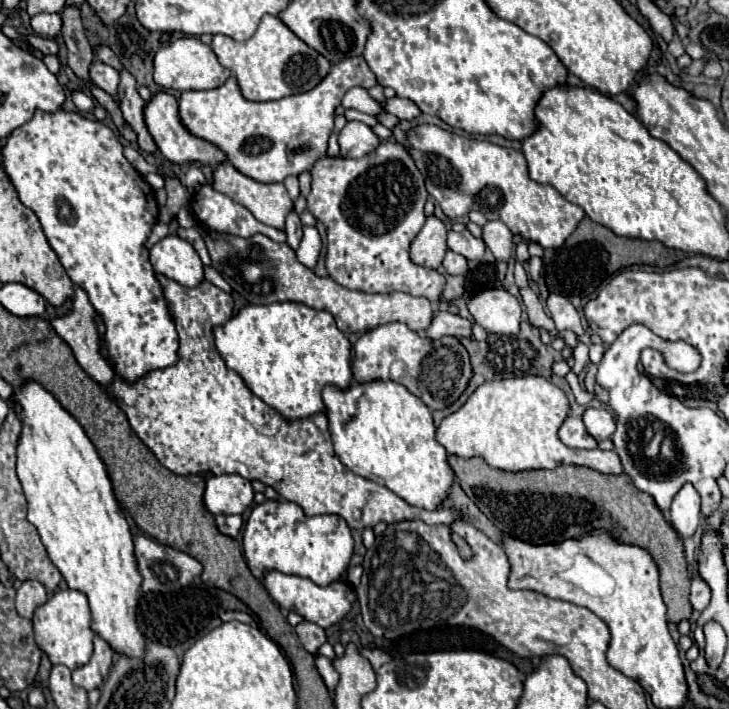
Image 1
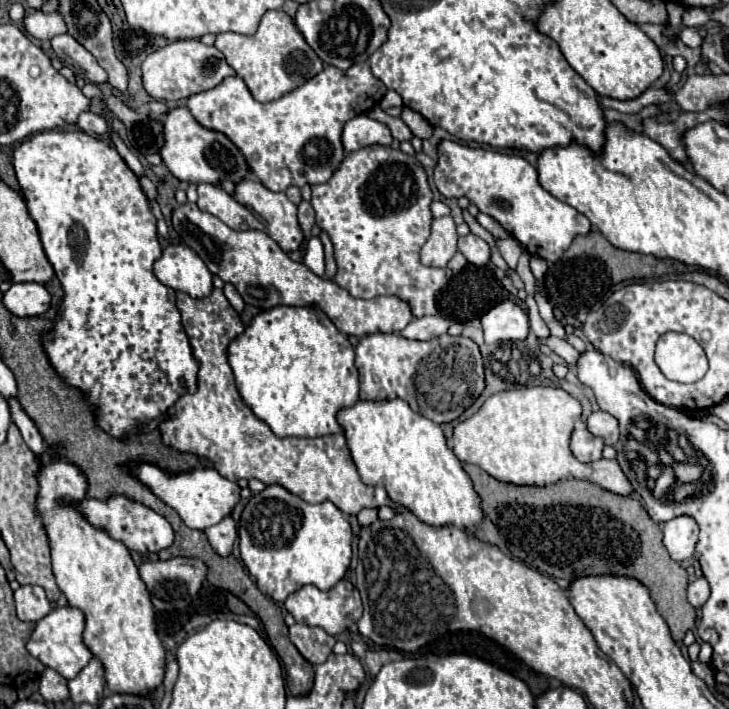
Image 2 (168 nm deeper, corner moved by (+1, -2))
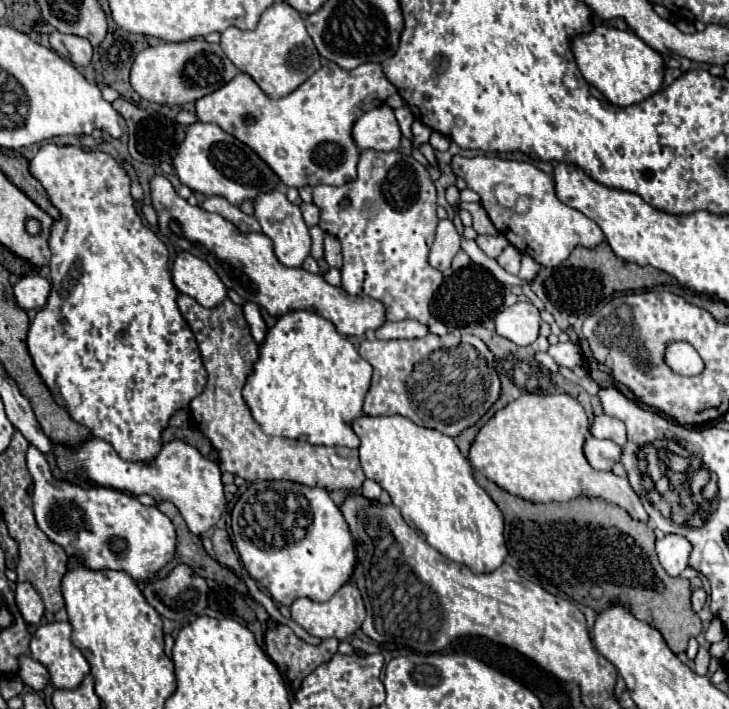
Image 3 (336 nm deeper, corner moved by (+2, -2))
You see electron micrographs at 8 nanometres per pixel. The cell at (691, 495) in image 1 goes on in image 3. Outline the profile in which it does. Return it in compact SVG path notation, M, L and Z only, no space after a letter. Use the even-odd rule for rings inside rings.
M665 534L661 540L657 540L657 554L667 574L679 576L689 564L691 542L679 534Z

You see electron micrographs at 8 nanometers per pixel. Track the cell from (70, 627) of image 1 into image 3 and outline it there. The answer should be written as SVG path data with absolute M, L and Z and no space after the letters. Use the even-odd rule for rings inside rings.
M51 622L37 628L31 640L31 656L45 664L55 688L77 688L85 674L89 674L89 662L79 648L71 642L69 622Z

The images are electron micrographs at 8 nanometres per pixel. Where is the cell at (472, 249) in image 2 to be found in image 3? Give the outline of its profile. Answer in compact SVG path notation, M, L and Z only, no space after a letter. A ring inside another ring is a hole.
M501 234L499 236L477 236L475 242L489 258L497 258L501 254L501 250L509 244Z

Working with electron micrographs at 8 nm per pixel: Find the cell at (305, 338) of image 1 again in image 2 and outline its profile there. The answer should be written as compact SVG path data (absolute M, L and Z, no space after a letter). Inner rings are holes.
M276 306L258 314L252 324L228 346L230 366L242 402L258 420L270 426L276 436L318 438L342 432L336 414L358 402L358 370L354 366L354 348L348 338L318 308Z

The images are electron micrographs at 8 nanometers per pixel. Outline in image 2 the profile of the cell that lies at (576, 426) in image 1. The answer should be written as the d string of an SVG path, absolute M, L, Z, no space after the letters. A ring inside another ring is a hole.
M582 420L576 422L576 428L574 428L574 434L572 434L572 454L580 460L580 462L596 462L602 458L602 448L604 448L604 442L602 438L596 438L588 432L586 424Z

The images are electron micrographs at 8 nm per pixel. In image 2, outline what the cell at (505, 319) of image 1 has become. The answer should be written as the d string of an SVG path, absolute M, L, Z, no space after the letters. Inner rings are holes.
M506 300L482 316L482 328L484 340L488 344L504 340L526 340L530 332L530 320L520 306Z

